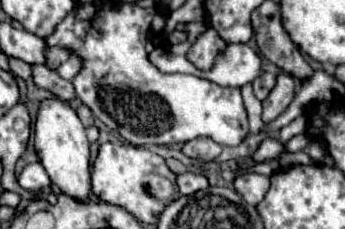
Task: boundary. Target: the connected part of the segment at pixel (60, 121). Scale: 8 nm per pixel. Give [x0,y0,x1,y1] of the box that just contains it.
[36,99,92,203]

